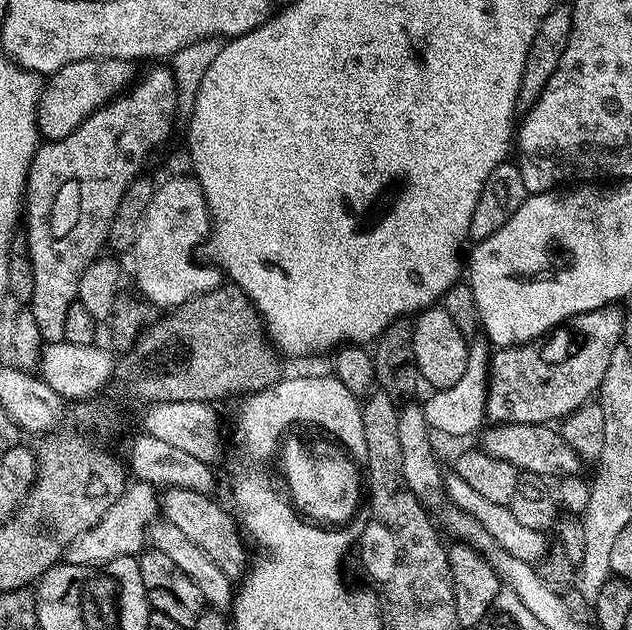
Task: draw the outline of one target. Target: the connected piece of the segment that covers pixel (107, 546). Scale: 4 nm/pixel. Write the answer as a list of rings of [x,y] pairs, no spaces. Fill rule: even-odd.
[[[142,481],[128,482],[121,497],[117,497],[117,501],[109,505],[109,513],[105,513],[105,517],[101,517],[101,521],[97,521],[93,529],[85,529],[85,533],[69,541],[62,562],[82,567],[104,567],[117,557],[138,556],[148,546],[149,528],[160,515],[161,495],[155,484]]]

